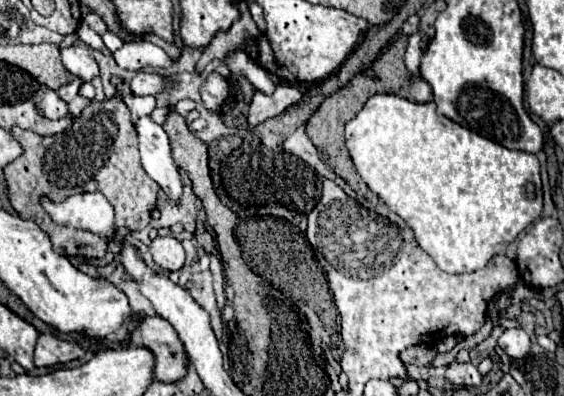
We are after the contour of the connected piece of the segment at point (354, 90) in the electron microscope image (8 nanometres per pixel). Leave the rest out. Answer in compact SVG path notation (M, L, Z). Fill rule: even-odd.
M397 35L393 39L393 43L387 47L391 51L387 51L387 55L379 55L379 59L373 63L373 67L365 73L359 73L355 75L349 85L345 85L343 89L339 89L337 93L333 93L331 97L327 97L321 107L309 117L309 121L305 123L305 133L307 137L313 141L313 145L317 147L321 159L325 165L329 165L341 179L345 179L345 183L357 191L361 187L361 179L357 175L357 171L353 169L353 163L351 163L351 157L345 149L345 137L343 137L343 127L349 119L353 119L357 115L357 111L365 105L365 101L375 95L375 93L395 93L399 97L405 97L405 99L411 99L411 81L413 81L413 75L407 71L405 63L403 63L403 55L405 55L405 47L407 47L407 35ZM403 39L405 39L405 45L403 45ZM393 59L395 59L395 69L393 69Z

